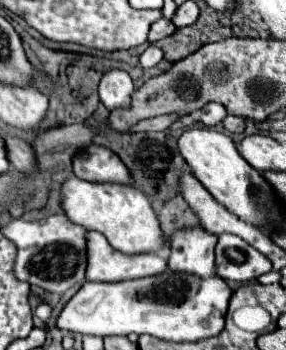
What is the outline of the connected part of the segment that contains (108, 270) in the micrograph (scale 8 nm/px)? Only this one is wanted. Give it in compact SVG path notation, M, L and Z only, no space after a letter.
M98 231L86 233L88 281L124 281L158 275L166 269L166 261L156 253L124 255L112 249Z

